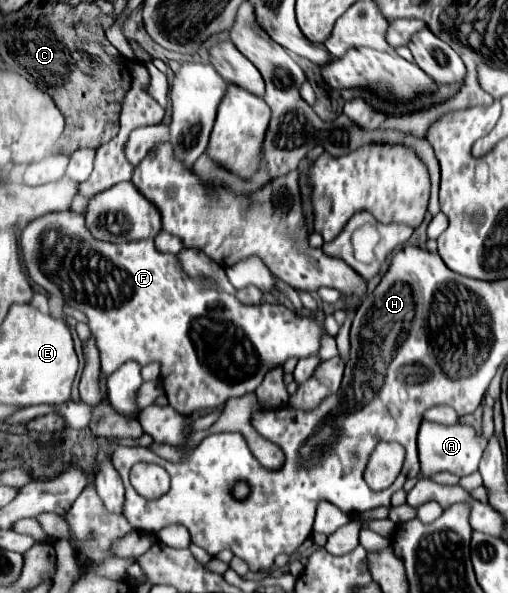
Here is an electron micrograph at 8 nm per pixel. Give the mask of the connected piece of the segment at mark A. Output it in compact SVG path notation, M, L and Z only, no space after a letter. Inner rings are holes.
M421 421L419 427L419 437L417 437L417 447L419 447L419 461L423 465L421 477L433 477L441 471L455 473L459 477L465 477L473 471L477 471L477 465L481 461L481 455L487 447L487 439L477 435L477 431L471 425L441 425L433 421Z

